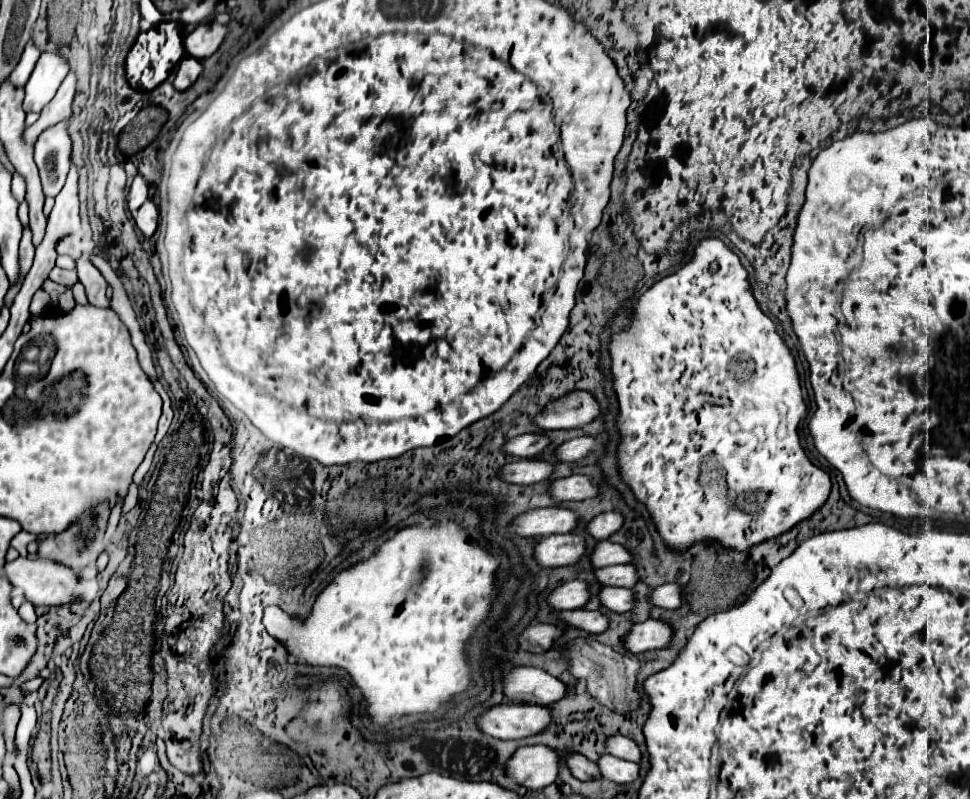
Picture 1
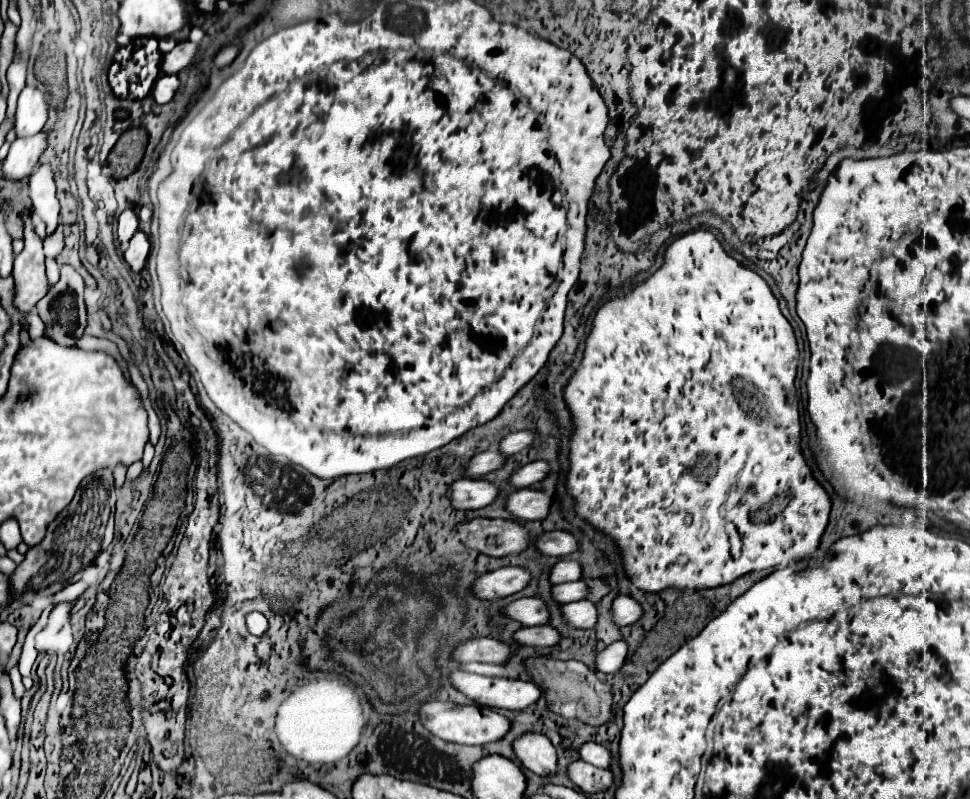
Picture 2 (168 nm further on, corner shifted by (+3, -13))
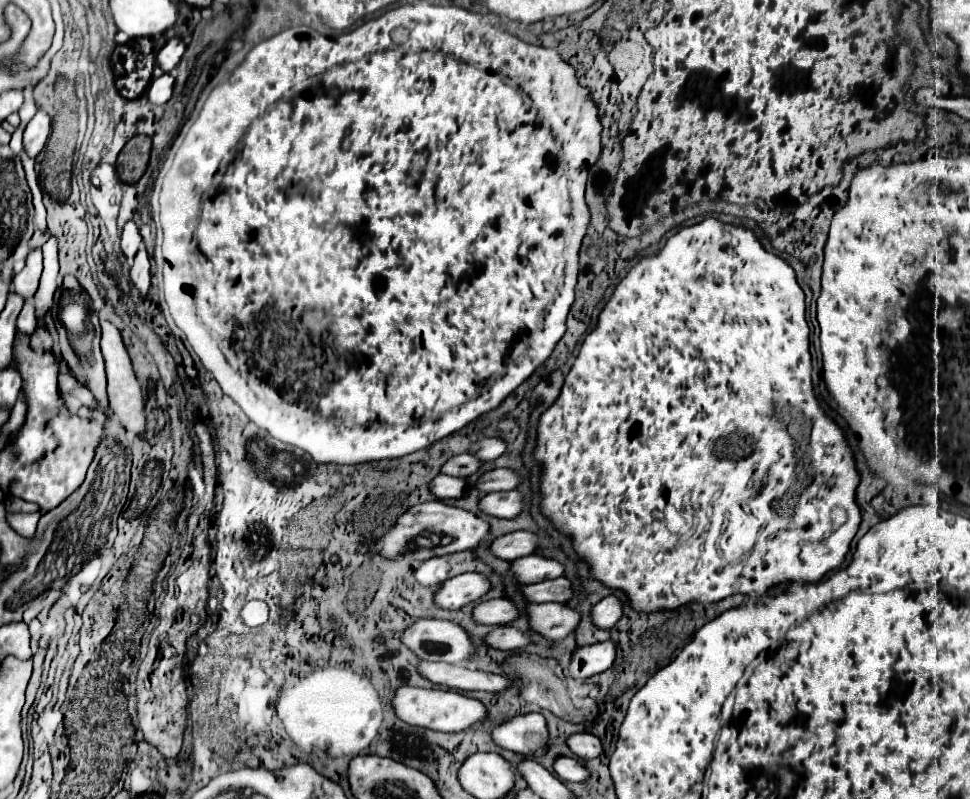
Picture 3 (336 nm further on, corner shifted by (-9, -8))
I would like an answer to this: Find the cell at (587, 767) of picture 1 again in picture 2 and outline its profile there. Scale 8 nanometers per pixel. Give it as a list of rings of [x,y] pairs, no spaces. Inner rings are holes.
[[[524,732],[512,742],[514,756],[520,764],[538,776],[556,772],[556,750],[552,742],[540,732]]]

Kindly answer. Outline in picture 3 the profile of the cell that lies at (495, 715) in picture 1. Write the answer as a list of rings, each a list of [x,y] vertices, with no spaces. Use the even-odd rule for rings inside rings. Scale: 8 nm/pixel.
[[[400,687],[394,697],[394,709],[396,715],[400,715],[400,719],[404,719],[408,725],[418,725],[434,731],[444,731],[444,733],[458,733],[486,719],[486,707],[478,699],[472,699],[452,689]]]

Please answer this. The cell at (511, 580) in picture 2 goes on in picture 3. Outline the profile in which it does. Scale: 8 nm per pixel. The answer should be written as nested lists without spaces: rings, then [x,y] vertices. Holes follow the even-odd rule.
[[[462,573],[448,579],[436,593],[436,605],[442,609],[460,609],[478,601],[492,589],[490,579],[482,573]]]

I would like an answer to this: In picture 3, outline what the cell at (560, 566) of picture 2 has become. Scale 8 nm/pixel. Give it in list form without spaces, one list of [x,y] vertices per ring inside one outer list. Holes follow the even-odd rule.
[[[540,555],[520,557],[512,563],[512,571],[522,583],[540,583],[546,579],[556,579],[564,575],[566,567],[556,559],[546,559]]]

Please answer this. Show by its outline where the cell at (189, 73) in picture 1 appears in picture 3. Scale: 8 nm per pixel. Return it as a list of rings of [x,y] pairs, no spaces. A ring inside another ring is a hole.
[[[164,73],[164,75],[156,77],[156,79],[152,79],[152,87],[148,87],[148,91],[146,91],[148,101],[152,101],[152,103],[156,103],[156,105],[166,103],[166,101],[172,97],[174,81],[176,81],[176,79],[174,79],[170,73]]]

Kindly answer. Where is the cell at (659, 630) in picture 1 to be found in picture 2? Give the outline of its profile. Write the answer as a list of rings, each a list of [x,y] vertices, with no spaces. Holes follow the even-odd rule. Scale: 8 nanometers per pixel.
[[[624,640],[610,644],[608,648],[604,648],[602,652],[596,654],[596,658],[594,658],[596,672],[602,672],[602,674],[618,672],[626,660],[626,654],[628,654],[628,644]]]

